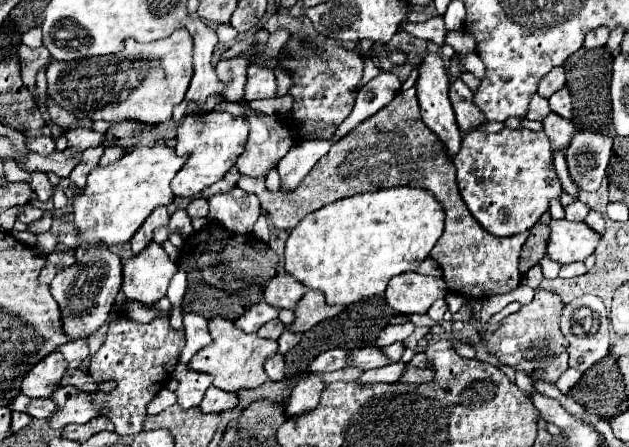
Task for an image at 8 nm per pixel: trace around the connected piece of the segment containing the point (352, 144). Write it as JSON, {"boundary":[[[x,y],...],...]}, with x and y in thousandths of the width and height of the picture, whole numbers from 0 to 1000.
{"boundary":[[[658,197],[636,201],[620,233],[614,233],[595,260],[572,273],[560,295],[534,313],[525,340],[506,358],[506,367],[486,389],[474,421],[442,421],[439,430],[432,430],[423,421],[423,398],[382,394],[378,403],[378,421],[410,434],[413,456],[426,474],[432,501],[448,515],[464,515],[486,479],[502,474],[512,461],[544,447],[550,438],[563,438],[572,430],[598,430],[626,416],[680,425],[703,456],[709,474],[709,506],[706,523],[687,555],[684,577],[700,591],[712,649],[728,653],[741,667],[741,680],[731,689],[734,702],[747,702],[747,667],[801,658],[827,635],[824,573],[830,546],[839,532],[839,519],[811,532],[792,532],[776,523],[747,483],[725,416],[725,380],[719,358],[712,353],[706,327],[696,318],[696,304],[690,304],[690,295],[684,295],[668,264]]]}

